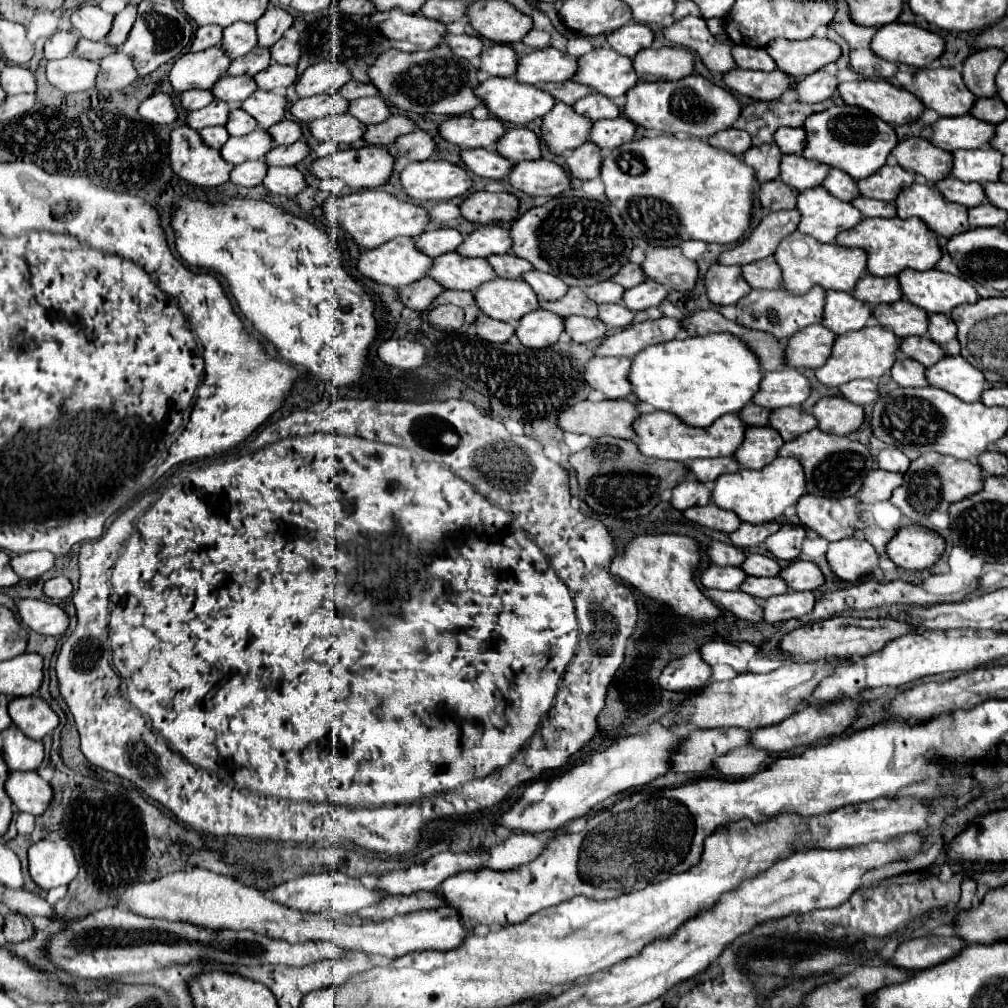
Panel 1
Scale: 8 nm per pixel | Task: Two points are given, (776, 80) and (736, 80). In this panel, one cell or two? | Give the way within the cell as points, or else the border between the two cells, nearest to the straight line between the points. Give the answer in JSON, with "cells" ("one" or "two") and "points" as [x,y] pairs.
{"cells":"one","points":[[765,85],[762,94]]}

